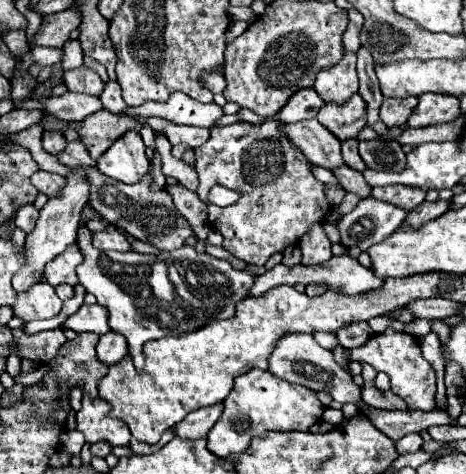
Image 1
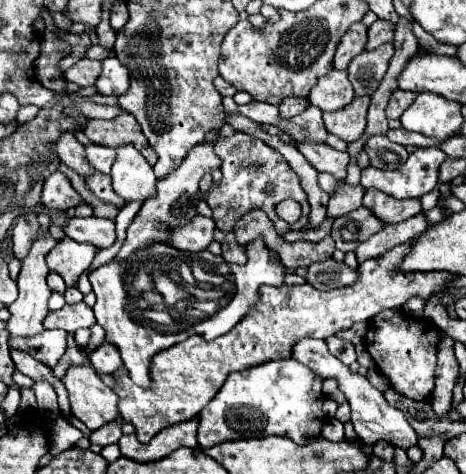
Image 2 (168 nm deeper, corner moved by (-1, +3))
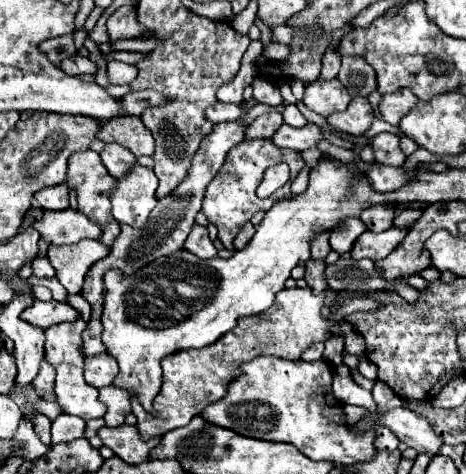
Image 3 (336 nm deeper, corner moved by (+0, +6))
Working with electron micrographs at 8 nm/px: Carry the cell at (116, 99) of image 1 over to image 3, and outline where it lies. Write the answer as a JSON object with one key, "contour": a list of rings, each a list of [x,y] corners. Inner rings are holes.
{"contour":[[[109,62],[107,64],[107,78],[109,84],[129,84],[137,76],[137,68],[125,62]]]}

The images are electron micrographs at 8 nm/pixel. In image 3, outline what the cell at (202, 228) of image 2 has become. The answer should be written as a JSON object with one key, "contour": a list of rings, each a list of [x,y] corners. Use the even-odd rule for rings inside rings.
{"contour":[[[201,224],[193,226],[191,234],[185,240],[185,250],[189,250],[191,254],[195,254],[199,258],[205,258],[205,260],[217,256],[217,250],[215,250],[215,246],[207,234],[207,228]]]}

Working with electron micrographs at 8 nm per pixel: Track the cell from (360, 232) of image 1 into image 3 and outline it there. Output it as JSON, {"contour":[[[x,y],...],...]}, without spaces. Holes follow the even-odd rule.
{"contour":[[[343,218],[333,230],[331,230],[331,238],[329,244],[335,252],[345,254],[351,252],[355,240],[365,232],[365,224],[361,222],[361,218]]]}

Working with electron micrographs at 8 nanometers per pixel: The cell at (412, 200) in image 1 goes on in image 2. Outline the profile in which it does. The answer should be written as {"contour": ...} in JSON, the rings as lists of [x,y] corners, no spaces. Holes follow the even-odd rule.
{"contour":[[[370,189],[364,193],[362,205],[370,209],[372,215],[378,215],[378,219],[382,219],[384,225],[406,221],[418,215],[418,211],[422,211],[420,199],[394,199],[390,195],[384,195],[382,191]]]}

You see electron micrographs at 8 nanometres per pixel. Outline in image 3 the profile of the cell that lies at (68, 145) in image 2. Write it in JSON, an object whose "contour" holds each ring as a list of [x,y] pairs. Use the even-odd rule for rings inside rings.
{"contour":[[[85,150],[71,154],[67,186],[77,192],[77,210],[103,226],[113,218],[109,212],[109,192],[113,184],[115,180],[105,172],[97,152]]]}

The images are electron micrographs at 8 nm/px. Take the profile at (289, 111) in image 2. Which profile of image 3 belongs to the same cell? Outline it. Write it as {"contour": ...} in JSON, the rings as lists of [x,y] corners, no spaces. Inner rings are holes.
{"contour":[[[273,110],[273,112],[265,112],[261,114],[245,132],[245,138],[271,138],[277,128],[283,124],[283,114],[281,110]]]}

